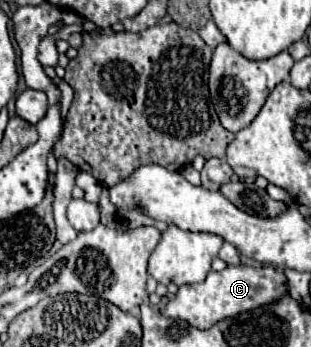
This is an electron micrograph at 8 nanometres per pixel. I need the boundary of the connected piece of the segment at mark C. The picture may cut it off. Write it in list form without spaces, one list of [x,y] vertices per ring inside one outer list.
[[[226,266],[220,272],[210,272],[204,282],[200,284],[190,284],[190,286],[180,286],[176,296],[168,300],[168,304],[162,308],[162,316],[174,318],[174,320],[184,320],[194,328],[210,328],[216,322],[236,316],[240,312],[254,310],[258,306],[270,304],[280,300],[286,294],[286,276],[278,272],[272,266]]]

